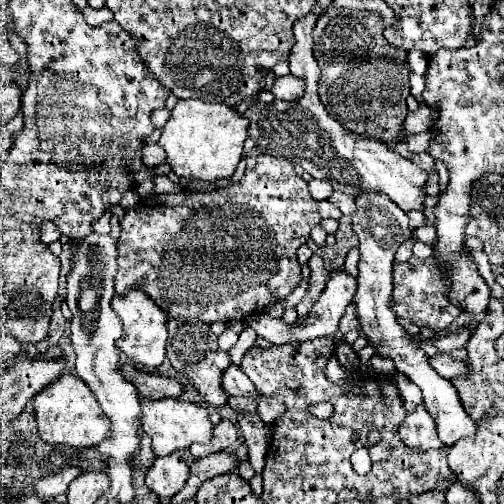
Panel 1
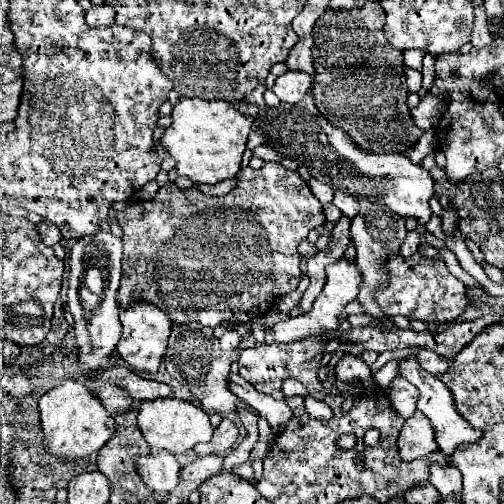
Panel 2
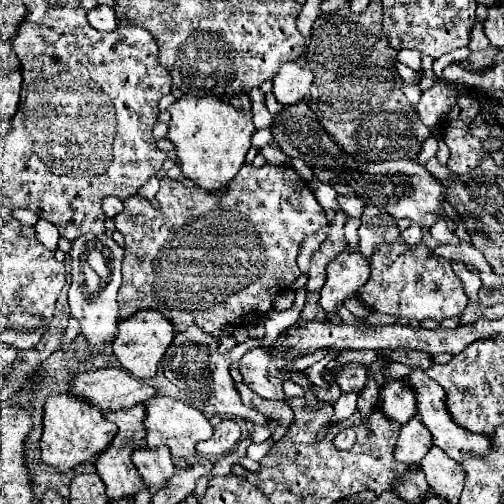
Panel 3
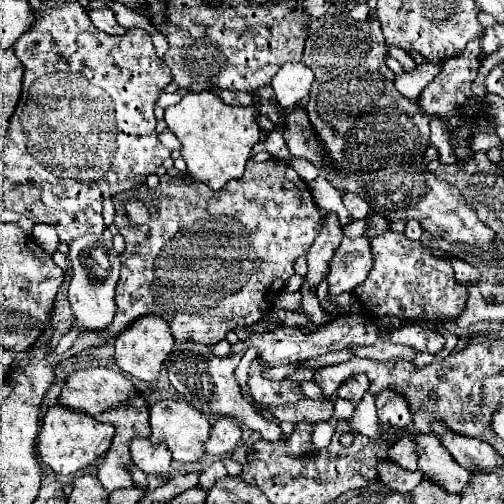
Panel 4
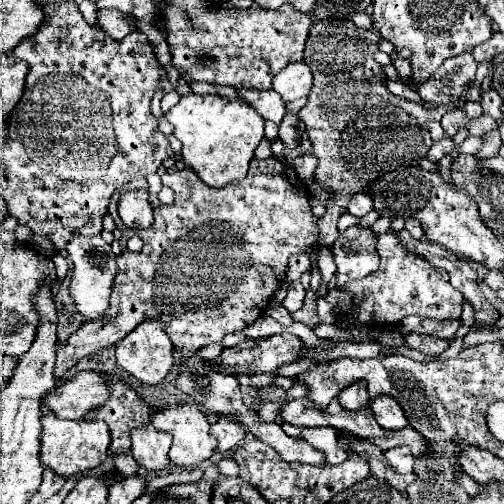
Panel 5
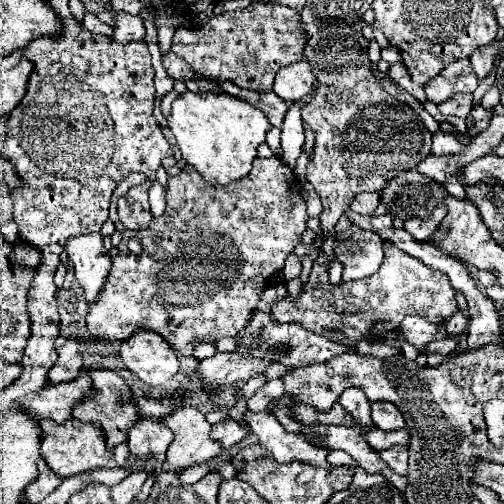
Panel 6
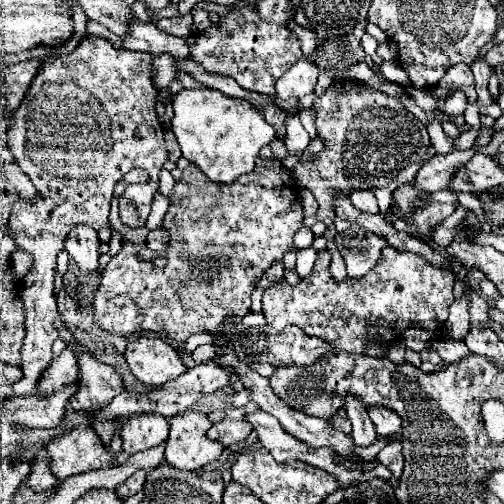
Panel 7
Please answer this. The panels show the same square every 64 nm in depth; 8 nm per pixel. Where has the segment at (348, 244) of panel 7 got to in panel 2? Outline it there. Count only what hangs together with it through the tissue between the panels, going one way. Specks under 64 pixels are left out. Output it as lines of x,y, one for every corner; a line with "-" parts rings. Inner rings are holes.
340,260
332,266
326,268
326,274
328,274
328,280
326,280
326,286
322,288
320,296
316,298
314,302
314,308
308,312
308,314
300,314
292,320
280,320
272,326
264,326
266,332
272,332
274,340
284,344
284,342
292,342
292,340
302,340
302,338
308,338
308,336
320,336
320,332
334,332
338,328
338,322
340,322
340,316
344,312
344,308
356,300
356,294
358,294
358,288
360,288
360,272
354,264
348,264
346,260

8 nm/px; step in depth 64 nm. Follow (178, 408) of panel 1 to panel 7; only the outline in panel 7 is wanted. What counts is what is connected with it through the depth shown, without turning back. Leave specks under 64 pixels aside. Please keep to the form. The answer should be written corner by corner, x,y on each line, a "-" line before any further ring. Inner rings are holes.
194,410
168,418
170,438
166,444
166,462
178,470
196,470
210,462
216,462
224,452
222,444
210,440
206,432
212,422

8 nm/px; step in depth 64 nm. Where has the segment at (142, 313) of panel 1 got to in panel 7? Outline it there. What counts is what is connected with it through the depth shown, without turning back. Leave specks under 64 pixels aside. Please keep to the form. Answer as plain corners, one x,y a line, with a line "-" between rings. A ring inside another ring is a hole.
140,336
130,342
124,358
130,366
130,372
144,386
162,386
188,370
178,352
166,340
152,336

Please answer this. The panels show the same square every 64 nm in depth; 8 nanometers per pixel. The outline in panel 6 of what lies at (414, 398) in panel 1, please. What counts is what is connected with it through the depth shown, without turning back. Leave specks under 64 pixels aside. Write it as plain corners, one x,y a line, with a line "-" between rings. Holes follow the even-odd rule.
372,402
372,422
386,432
404,428
404,418
400,416
400,410
388,402

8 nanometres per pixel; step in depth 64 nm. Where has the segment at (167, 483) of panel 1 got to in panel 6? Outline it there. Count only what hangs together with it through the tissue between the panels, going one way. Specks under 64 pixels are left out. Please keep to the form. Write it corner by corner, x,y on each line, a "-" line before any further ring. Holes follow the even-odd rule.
140,418
128,430
130,454
140,456
142,460
152,460
158,468
166,462
166,450
170,442
172,442
172,432
164,428
158,420

